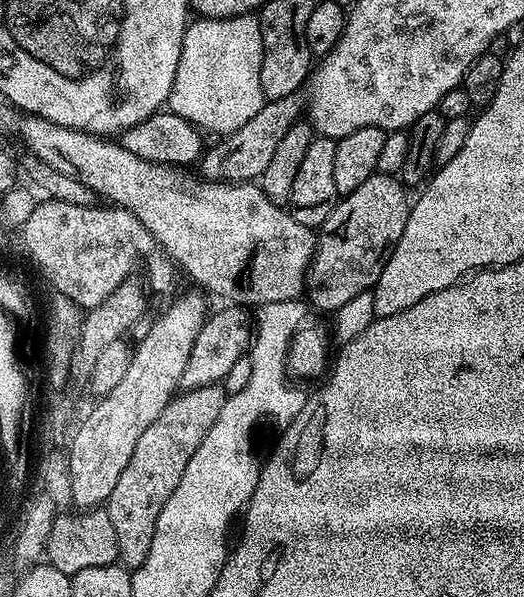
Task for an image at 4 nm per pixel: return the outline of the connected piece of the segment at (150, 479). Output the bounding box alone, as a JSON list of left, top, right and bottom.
[104,384,227,569]

